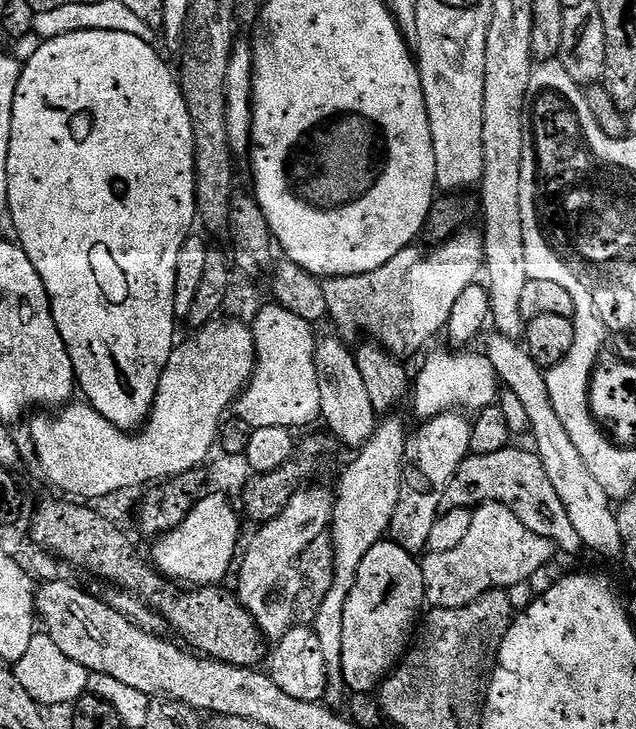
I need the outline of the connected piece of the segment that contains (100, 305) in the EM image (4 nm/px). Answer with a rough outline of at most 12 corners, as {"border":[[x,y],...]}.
{"border":[[45,40],[7,215],[79,391],[136,430],[196,151],[149,41]]}

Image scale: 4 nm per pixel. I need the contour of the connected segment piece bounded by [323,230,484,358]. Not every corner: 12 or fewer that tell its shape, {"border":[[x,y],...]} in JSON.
{"border":[[484,238],[323,281],[327,319],[396,358],[445,331]]}

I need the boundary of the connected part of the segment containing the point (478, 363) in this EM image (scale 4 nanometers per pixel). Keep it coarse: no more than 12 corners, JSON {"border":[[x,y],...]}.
{"border":[[436,352],[414,376],[421,421],[497,403],[487,355]]}

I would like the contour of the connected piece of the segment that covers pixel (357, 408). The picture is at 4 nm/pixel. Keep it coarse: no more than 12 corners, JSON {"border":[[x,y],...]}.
{"border":[[316,345],[322,420],[361,449],[378,414],[353,349]]}

